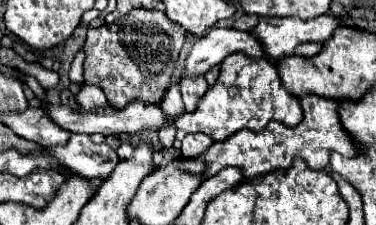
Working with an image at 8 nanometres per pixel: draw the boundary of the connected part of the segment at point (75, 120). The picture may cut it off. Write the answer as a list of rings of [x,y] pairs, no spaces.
[[[132,101],[128,103],[128,107],[124,109],[112,109],[112,107],[106,107],[106,109],[98,109],[98,111],[72,111],[70,107],[66,105],[46,105],[46,113],[50,115],[50,119],[60,125],[62,129],[68,129],[72,133],[102,133],[102,135],[122,135],[122,133],[140,133],[140,131],[158,131],[162,129],[168,119],[164,117],[162,109],[154,103],[144,103],[144,101]]]

